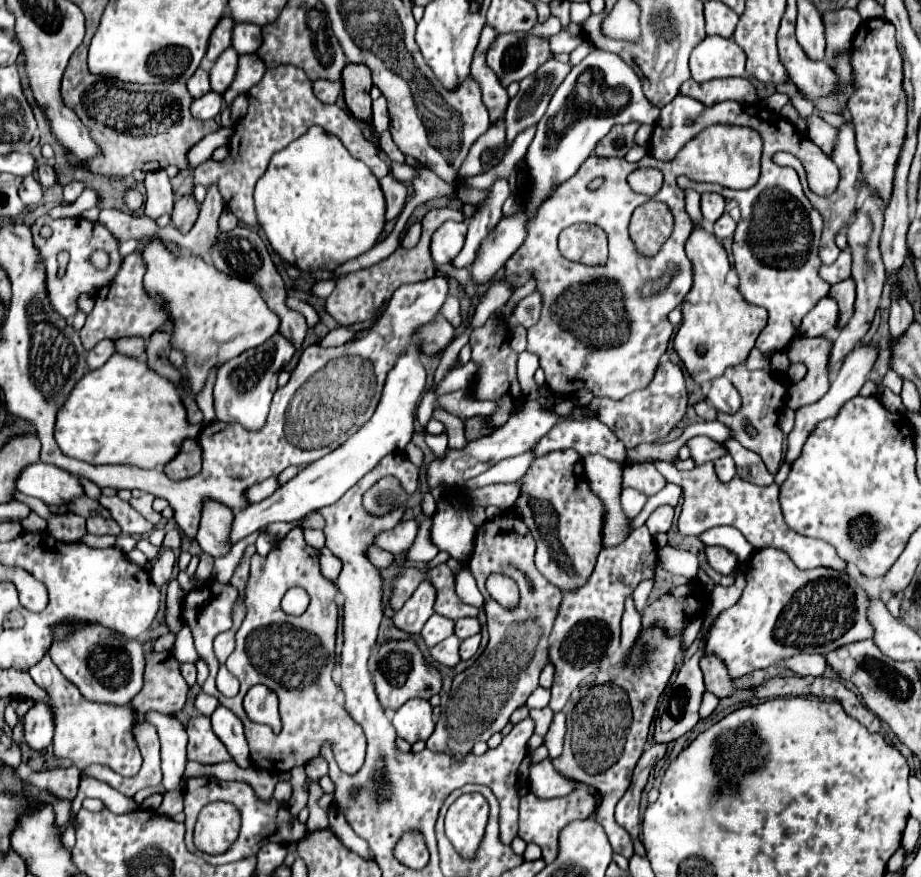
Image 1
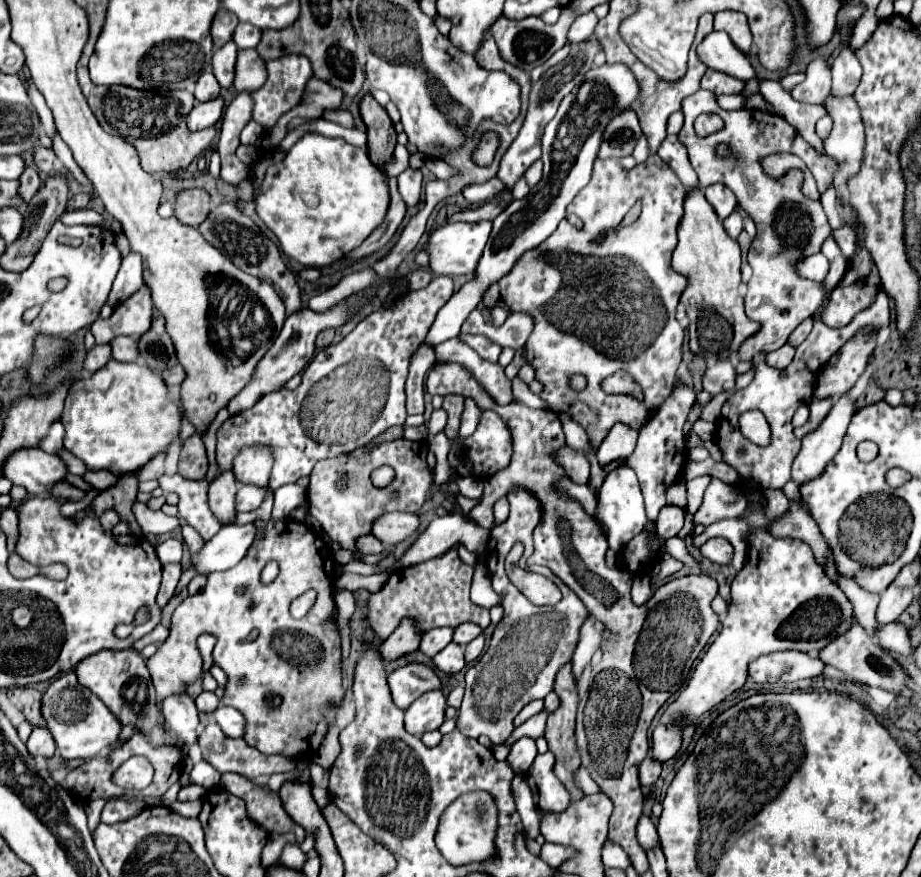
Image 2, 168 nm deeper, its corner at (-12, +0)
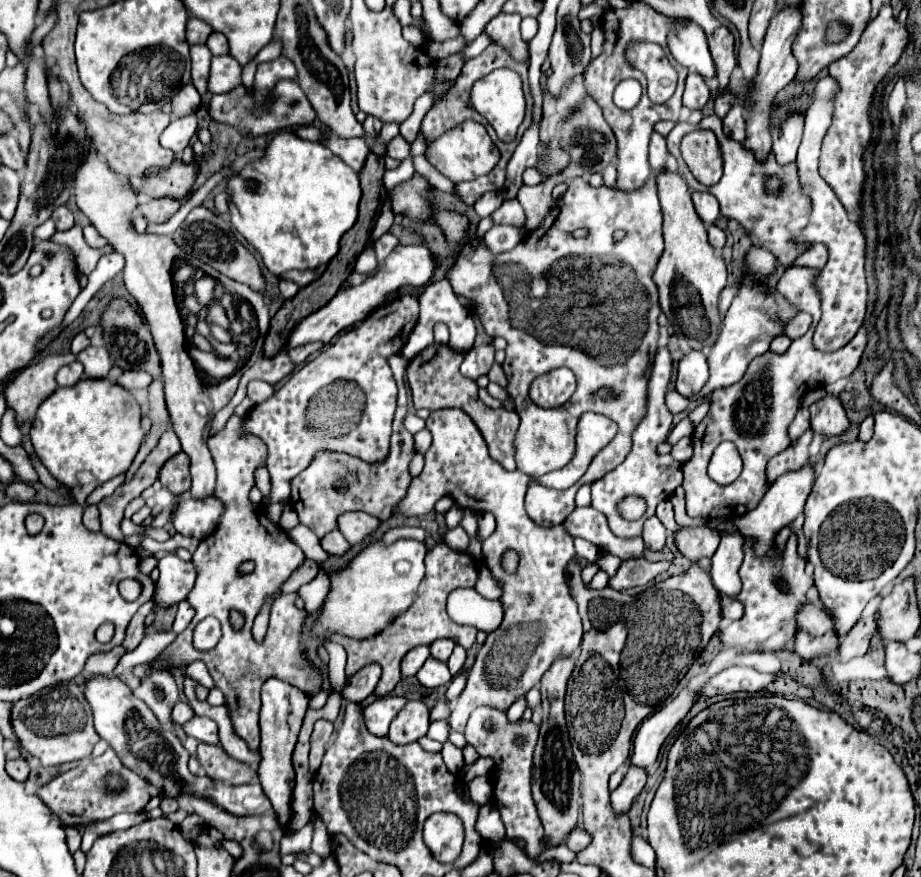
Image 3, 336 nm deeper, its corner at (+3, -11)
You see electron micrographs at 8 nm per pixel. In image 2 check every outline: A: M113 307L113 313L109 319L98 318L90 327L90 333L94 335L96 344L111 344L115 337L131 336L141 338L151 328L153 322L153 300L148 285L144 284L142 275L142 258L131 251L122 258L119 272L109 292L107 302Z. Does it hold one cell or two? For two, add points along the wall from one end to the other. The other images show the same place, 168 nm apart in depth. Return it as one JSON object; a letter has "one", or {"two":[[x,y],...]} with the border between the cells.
{"A":{"two":[[144,284],[119,302],[114,308]]}}

